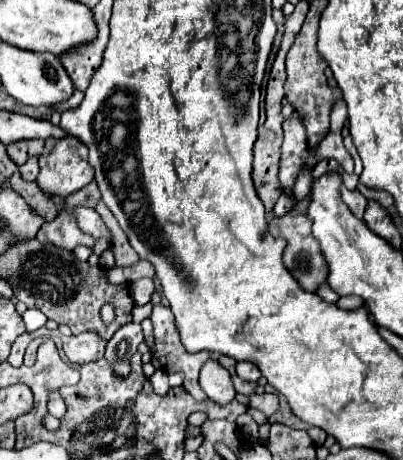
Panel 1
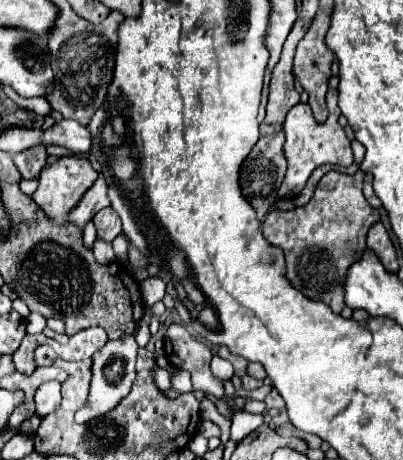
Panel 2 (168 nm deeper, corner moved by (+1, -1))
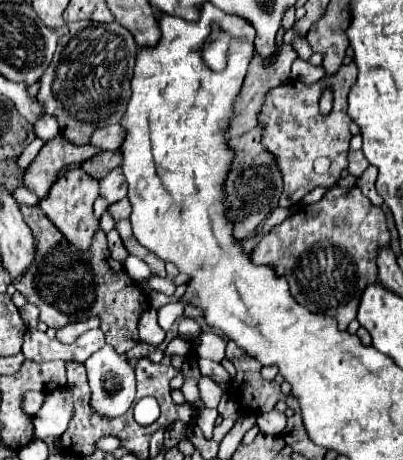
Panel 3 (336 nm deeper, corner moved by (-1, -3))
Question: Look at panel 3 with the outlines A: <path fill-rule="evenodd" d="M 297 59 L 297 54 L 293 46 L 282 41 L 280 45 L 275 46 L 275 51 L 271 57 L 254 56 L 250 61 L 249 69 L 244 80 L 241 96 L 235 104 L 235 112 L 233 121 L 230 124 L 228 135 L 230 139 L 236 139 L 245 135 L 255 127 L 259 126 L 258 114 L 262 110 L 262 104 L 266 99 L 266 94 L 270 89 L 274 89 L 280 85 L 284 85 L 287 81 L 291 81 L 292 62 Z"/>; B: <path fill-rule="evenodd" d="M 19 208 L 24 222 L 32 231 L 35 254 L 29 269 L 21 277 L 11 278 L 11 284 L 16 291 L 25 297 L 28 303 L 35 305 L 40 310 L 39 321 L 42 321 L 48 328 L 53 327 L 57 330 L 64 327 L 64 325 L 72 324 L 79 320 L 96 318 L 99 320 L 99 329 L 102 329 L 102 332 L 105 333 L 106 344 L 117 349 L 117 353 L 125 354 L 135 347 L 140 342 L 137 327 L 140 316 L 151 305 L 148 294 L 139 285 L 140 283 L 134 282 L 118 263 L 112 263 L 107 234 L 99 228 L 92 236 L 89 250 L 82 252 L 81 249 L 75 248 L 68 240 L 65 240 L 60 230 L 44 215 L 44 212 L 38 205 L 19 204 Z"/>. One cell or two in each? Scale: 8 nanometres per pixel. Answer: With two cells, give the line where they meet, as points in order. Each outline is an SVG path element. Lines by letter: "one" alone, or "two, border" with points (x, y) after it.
A: one
B: one

